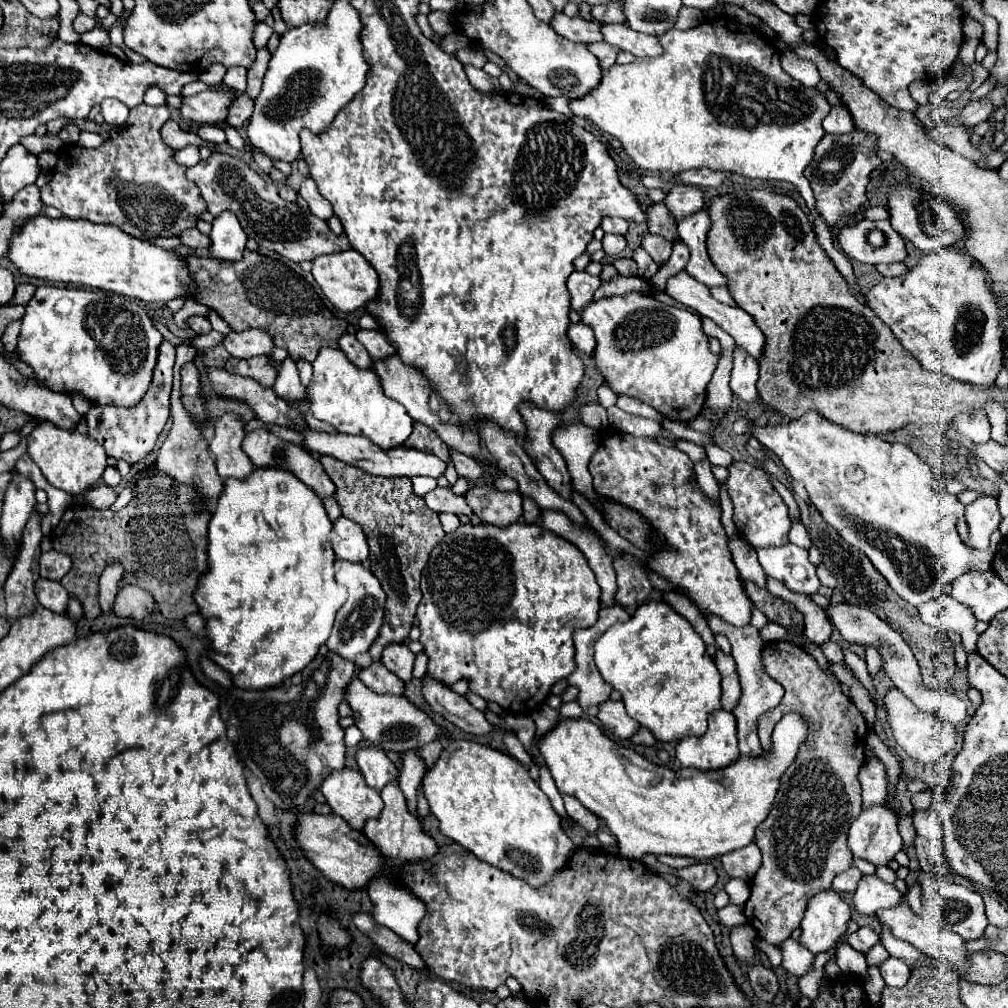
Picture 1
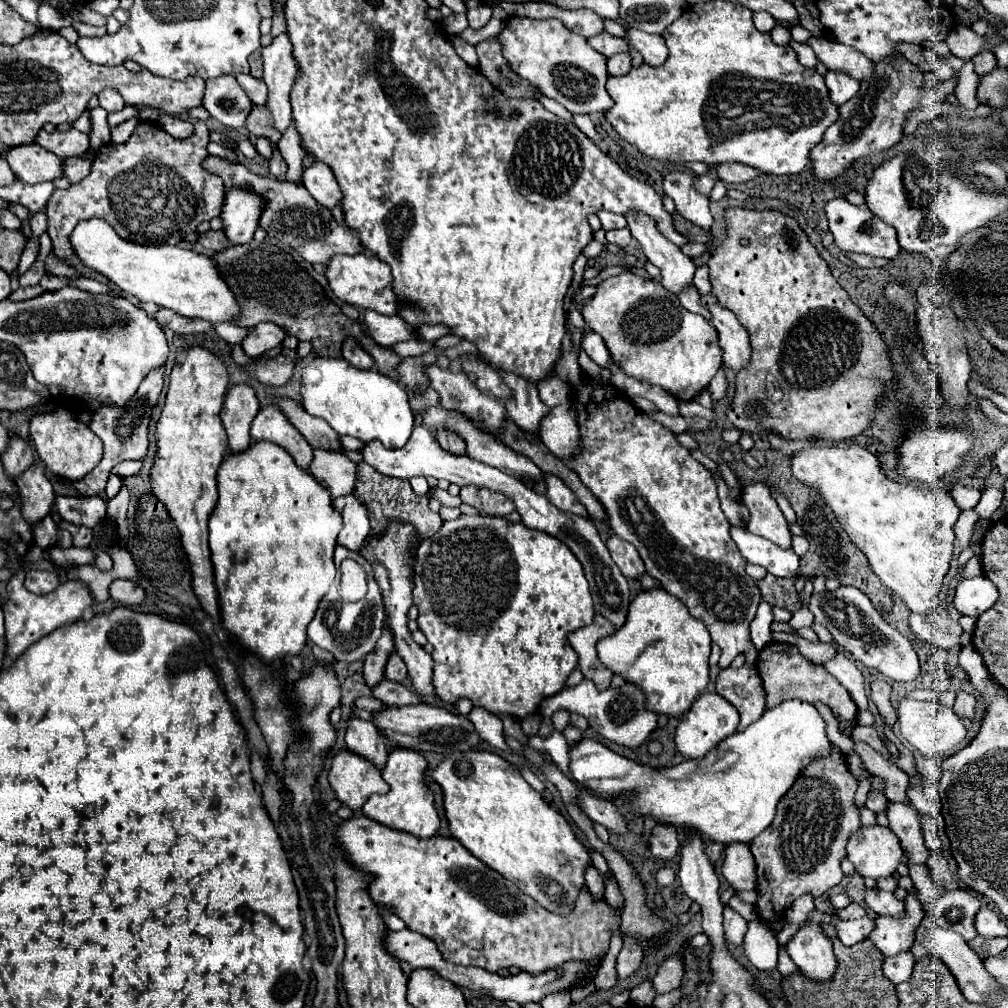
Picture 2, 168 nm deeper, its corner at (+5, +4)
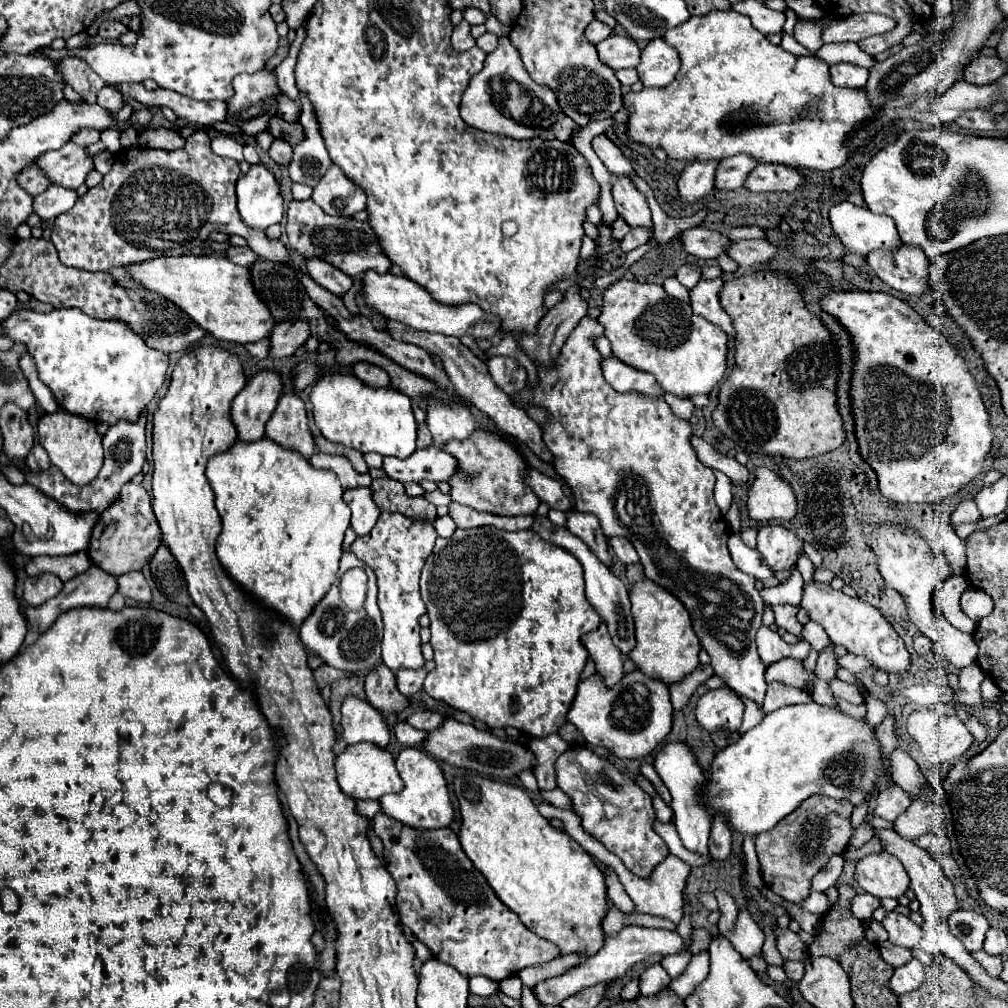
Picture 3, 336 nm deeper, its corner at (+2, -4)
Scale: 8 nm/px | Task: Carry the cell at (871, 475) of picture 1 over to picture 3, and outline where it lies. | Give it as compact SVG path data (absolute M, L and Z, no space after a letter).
M897 524L889 526L877 526L875 532L865 532L871 548L879 556L879 570L887 584L897 590L909 610L911 622L919 628L921 634L925 634L931 642L935 652L945 658L955 668L965 668L977 662L977 644L971 634L963 634L957 628L953 628L935 608L933 604L933 592L939 588L939 584L951 576L951 570L943 556L933 556L929 544L913 534L913 530L905 530Z

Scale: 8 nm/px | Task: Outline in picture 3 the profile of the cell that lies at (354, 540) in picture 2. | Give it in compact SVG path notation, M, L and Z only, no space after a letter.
M349 488L343 494L345 504L351 508L353 516L351 516L351 526L355 528L355 532L359 536L371 532L371 528L375 526L381 510L377 508L377 504L373 504L371 498L371 488Z

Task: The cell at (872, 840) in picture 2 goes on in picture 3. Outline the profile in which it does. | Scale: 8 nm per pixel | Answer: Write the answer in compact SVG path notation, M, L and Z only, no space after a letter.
M887 852L861 858L857 862L855 880L867 894L873 894L877 898L887 896L897 900L909 888L909 876L903 864L899 864L899 860Z

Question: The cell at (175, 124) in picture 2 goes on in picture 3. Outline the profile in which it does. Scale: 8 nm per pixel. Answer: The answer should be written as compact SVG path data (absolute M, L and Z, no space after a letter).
M159 128L159 130L143 130L143 132L139 132L139 144L147 146L147 148L177 150L177 148L183 148L185 140L173 130Z

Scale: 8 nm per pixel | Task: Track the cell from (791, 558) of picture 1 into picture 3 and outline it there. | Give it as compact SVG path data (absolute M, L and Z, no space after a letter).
M733 532L733 534L729 536L727 546L729 546L729 554L731 554L735 566L737 566L741 572L747 572L747 574L755 576L757 580L765 580L765 578L773 576L773 572L769 570L769 566L767 566L765 560L763 560L763 556L761 556L757 550L745 546L743 540L739 538L739 532Z

